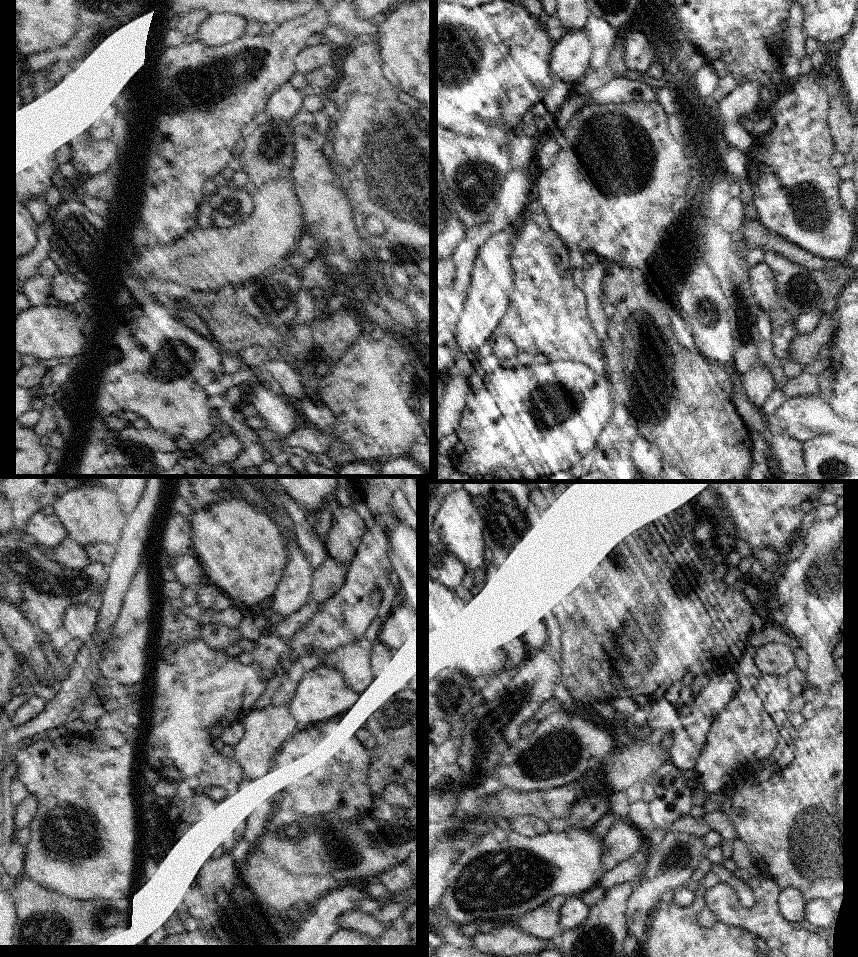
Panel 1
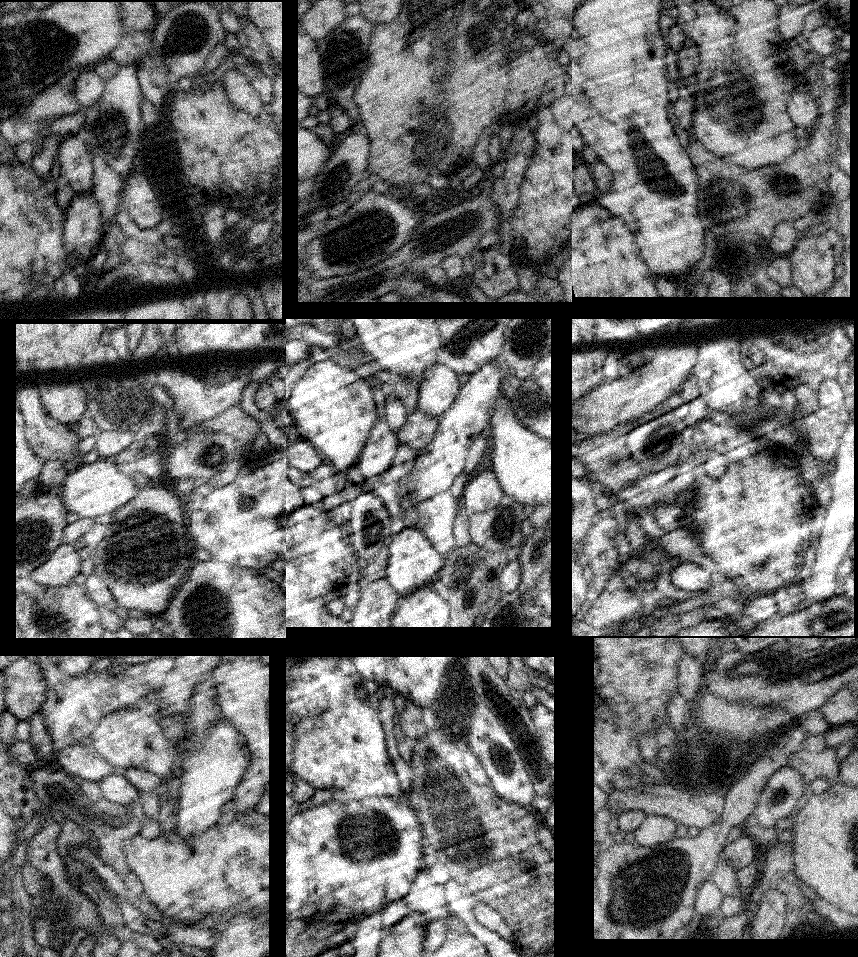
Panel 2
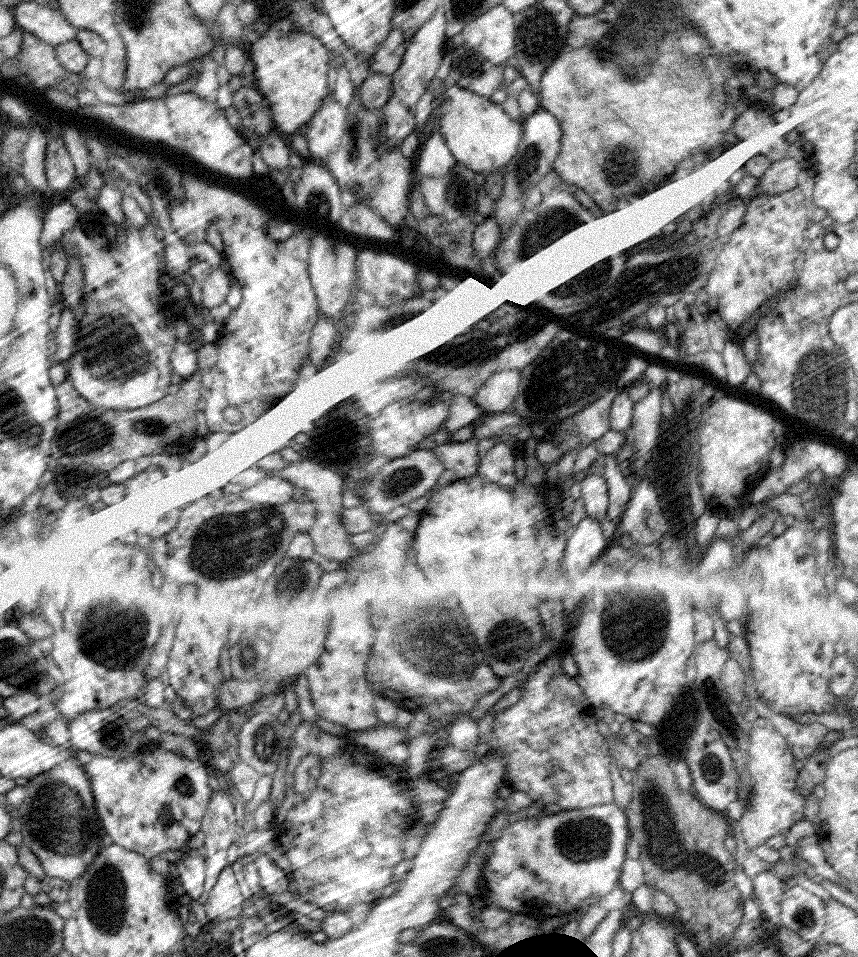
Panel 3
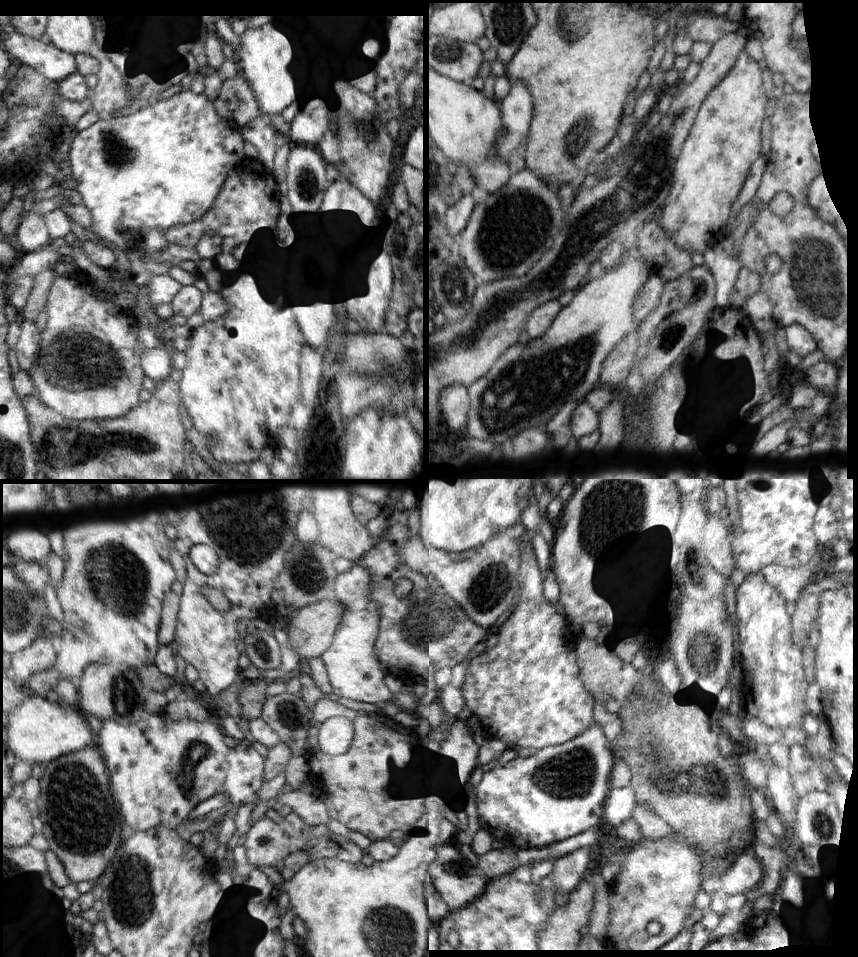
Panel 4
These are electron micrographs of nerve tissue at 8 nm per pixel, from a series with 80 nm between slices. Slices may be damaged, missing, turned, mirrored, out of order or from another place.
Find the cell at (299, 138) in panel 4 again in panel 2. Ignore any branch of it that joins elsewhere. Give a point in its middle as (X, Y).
(380, 454)

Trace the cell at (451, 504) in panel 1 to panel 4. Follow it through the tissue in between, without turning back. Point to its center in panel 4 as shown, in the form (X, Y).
(465, 21)

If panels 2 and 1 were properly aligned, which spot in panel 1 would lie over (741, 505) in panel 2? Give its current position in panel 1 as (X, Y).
(356, 376)

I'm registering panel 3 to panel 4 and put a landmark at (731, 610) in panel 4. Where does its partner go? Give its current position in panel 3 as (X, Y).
(739, 741)

